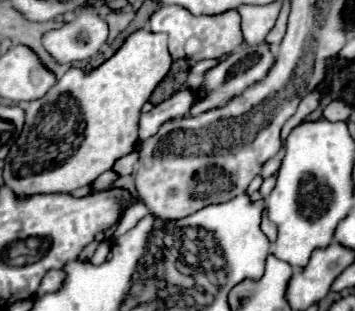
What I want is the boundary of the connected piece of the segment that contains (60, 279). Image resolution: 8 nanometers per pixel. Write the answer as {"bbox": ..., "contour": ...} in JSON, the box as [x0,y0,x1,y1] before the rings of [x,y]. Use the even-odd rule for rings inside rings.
{"bbox":[40,270,64,292],"contour":[[[50,270],[41,281],[40,292],[56,292],[60,290],[60,284],[64,284],[64,270]]]}

